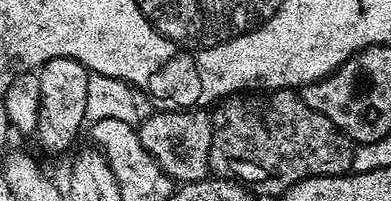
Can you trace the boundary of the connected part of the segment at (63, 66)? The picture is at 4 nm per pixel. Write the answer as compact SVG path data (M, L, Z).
M55 58L45 62L39 67L40 87L42 96L40 97L40 107L38 108L38 124L36 125L35 141L40 141L40 146L48 154L64 154L76 142L76 137L80 134L80 129L86 126L86 98L87 80L90 71L81 62L73 58Z

